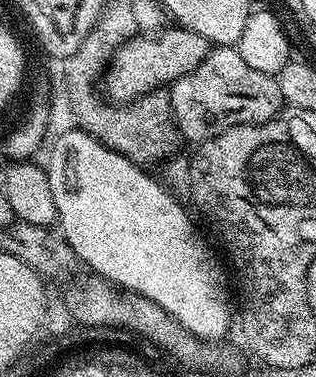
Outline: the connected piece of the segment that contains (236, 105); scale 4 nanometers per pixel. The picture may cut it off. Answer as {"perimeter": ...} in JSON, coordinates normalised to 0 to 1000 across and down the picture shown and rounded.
{"perimeter":[[[671,122],[623,183],[538,223],[535,249],[570,361],[582,371],[608,369],[617,385],[687,363],[728,337],[845,326],[902,284],[880,207],[788,183],[788,170],[744,125]]]}

